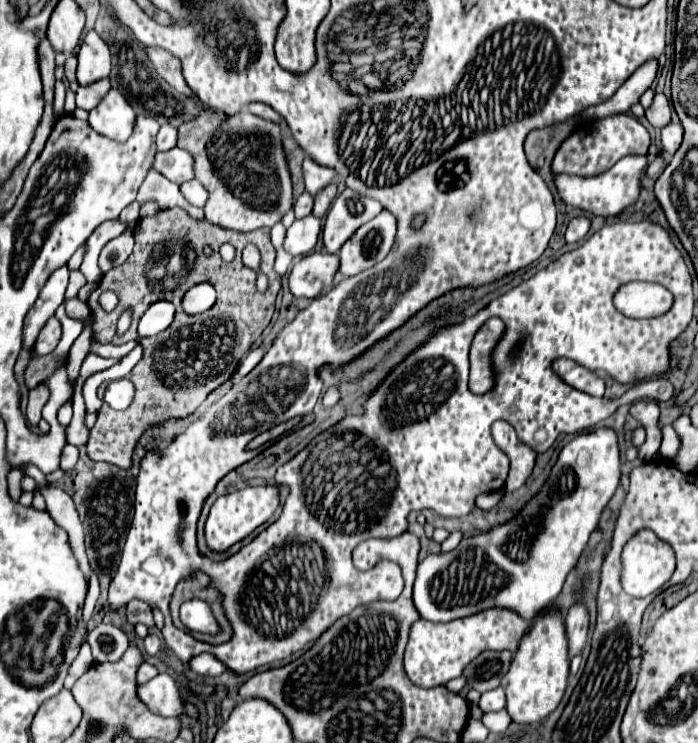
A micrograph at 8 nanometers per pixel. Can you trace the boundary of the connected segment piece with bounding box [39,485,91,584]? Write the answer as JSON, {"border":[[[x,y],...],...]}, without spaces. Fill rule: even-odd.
{"border":[[[51,485],[47,489],[41,487],[39,493],[43,495],[43,499],[47,503],[47,513],[53,517],[53,521],[69,533],[71,547],[75,551],[75,557],[79,559],[79,567],[85,573],[85,579],[89,584],[91,567],[87,561],[87,555],[85,555],[85,545],[83,545],[83,525],[75,511],[73,499],[63,489],[57,489]]]}

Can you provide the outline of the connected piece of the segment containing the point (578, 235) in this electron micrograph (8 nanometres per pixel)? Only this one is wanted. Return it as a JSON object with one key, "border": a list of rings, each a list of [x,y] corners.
{"border":[[[581,215],[581,217],[573,217],[573,219],[569,221],[569,225],[567,225],[565,241],[567,241],[567,243],[577,243],[577,241],[581,241],[581,239],[587,235],[589,227],[591,227],[589,217],[585,217],[585,215]]]}

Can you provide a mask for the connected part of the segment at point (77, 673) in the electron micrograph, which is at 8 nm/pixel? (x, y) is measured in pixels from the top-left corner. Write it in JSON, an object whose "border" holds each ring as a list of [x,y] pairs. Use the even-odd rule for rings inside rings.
{"border":[[[83,643],[81,651],[79,651],[79,657],[73,661],[73,665],[71,665],[71,669],[69,669],[69,675],[67,675],[67,679],[65,679],[65,687],[71,689],[71,687],[75,685],[75,681],[77,681],[91,665],[93,665],[91,649],[89,649],[87,643]]]}

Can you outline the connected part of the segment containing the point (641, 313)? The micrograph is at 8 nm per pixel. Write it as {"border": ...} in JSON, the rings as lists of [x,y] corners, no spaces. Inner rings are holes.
{"border":[[[631,281],[623,283],[617,289],[613,303],[617,311],[621,311],[625,317],[631,319],[659,317],[671,309],[673,295],[659,283]]]}

